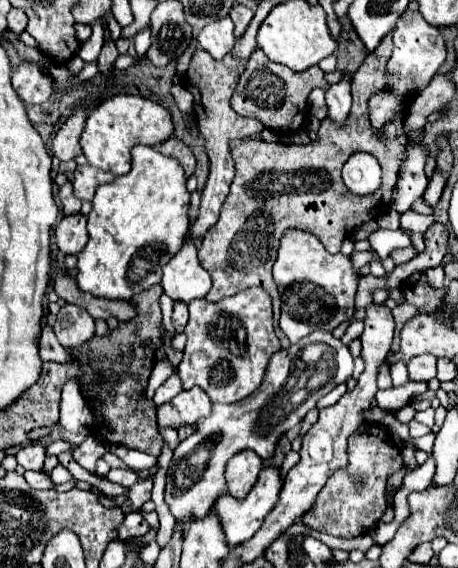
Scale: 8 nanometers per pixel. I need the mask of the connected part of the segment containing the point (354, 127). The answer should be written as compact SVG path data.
M391 33L379 43L379 47L367 55L359 71L351 79L352 107L347 125L337 125L331 119L323 119L319 127L319 139L309 145L283 145L265 143L261 139L249 139L237 145L231 155L235 159L235 179L231 191L221 207L219 221L203 235L199 245L199 261L211 273L213 287L207 293L207 301L217 303L225 297L261 285L273 297L273 323L281 347L289 347L289 339L279 327L282 300L271 275L271 267L277 259L279 239L289 229L301 229L313 233L329 253L339 253L341 243L359 225L375 219L385 203L383 193L353 195L343 179L341 169L355 151L371 153L381 165L381 181L387 185L387 207L397 181L399 167L405 157L406 138L402 136L403 119L397 117L387 123L387 143L379 139L369 121L369 97L379 93L387 85L387 61L391 59L393 41Z

